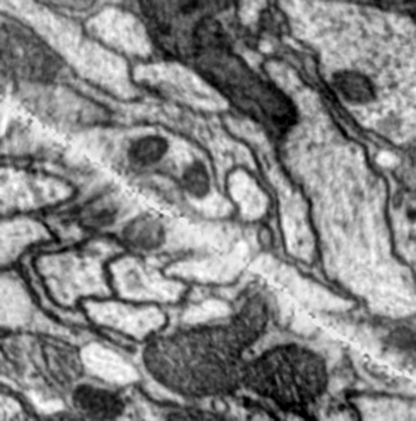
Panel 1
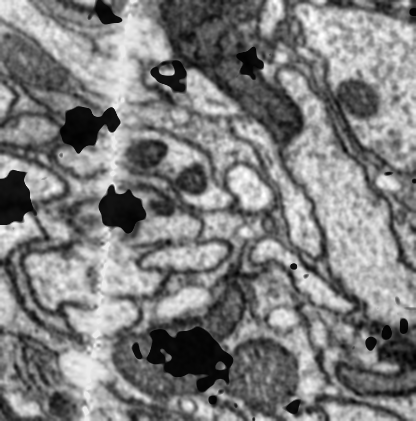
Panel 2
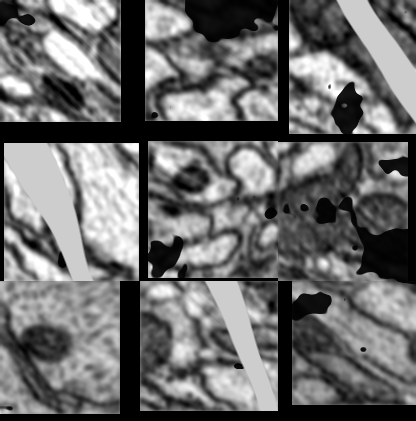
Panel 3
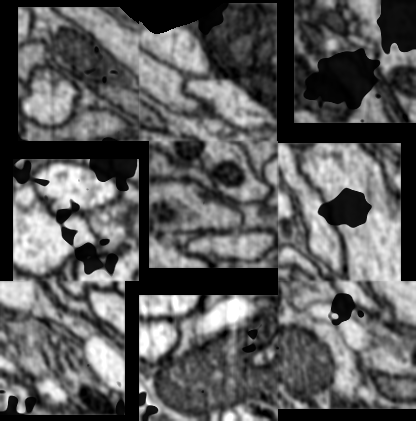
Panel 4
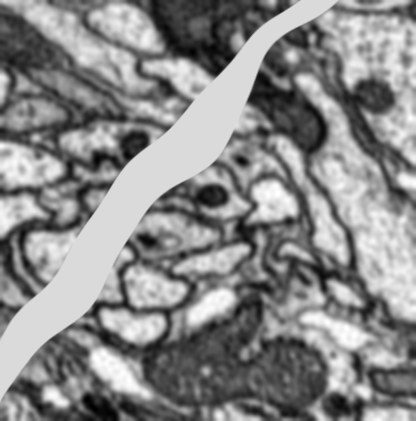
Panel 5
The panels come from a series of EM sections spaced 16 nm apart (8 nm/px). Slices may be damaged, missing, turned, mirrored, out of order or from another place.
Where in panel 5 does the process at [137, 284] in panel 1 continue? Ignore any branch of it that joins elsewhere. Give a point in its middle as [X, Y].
[147, 289]

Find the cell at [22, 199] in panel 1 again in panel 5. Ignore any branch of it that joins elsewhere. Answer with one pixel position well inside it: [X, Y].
[18, 167]

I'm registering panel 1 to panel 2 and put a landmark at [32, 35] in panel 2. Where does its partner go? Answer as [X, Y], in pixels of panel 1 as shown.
[28, 24]

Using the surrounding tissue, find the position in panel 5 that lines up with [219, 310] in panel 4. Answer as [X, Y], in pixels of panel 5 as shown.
[204, 302]

